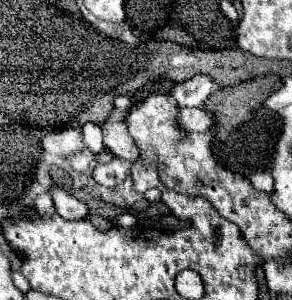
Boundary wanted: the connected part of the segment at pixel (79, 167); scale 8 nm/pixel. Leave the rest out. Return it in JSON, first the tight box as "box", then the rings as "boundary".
{"box":[69,151,95,171],"boundary":[[[83,151],[83,153],[75,155],[75,157],[71,157],[69,163],[71,163],[71,167],[73,167],[75,171],[85,171],[85,169],[89,169],[89,167],[93,165],[93,157],[95,157],[93,153]]]}

